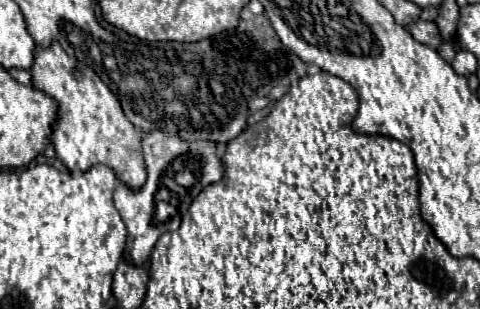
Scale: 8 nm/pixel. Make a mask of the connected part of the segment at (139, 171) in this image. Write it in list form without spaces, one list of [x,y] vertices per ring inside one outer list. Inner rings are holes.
[[[55,40],[49,46],[35,46],[33,56],[35,62],[29,70],[33,88],[57,102],[57,120],[51,130],[51,144],[57,158],[71,172],[85,172],[89,166],[107,164],[117,172],[123,184],[139,190],[147,178],[145,164],[141,162],[141,134],[123,114],[117,96],[91,66],[69,56]]]

